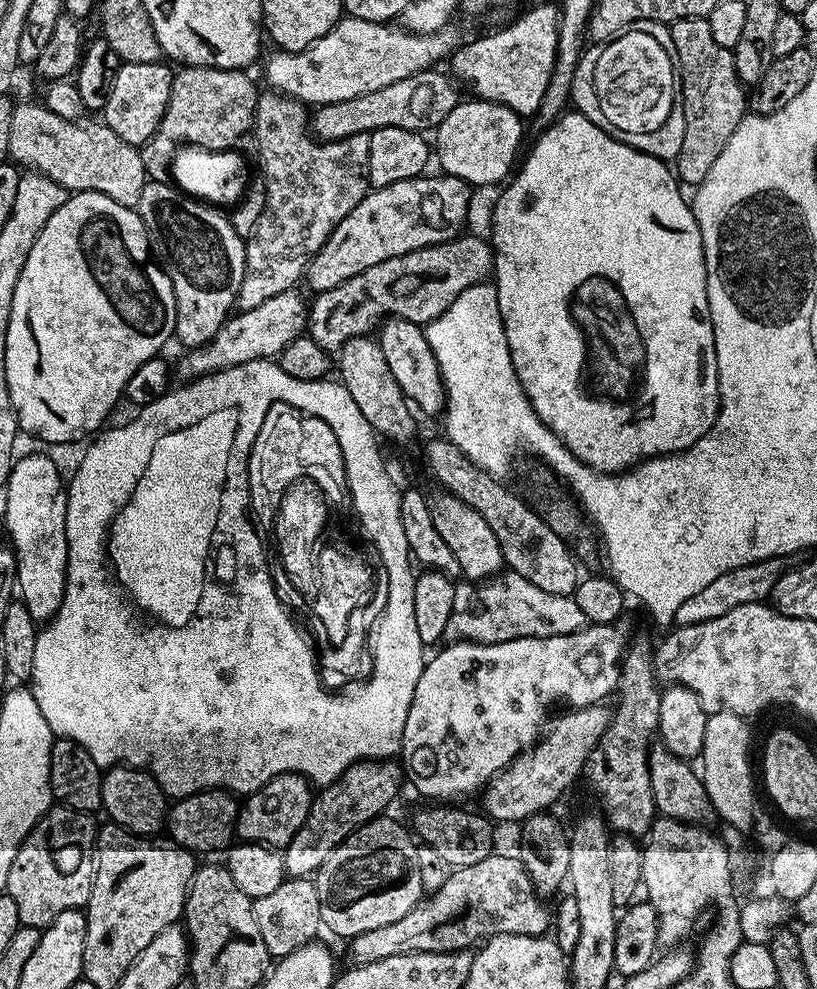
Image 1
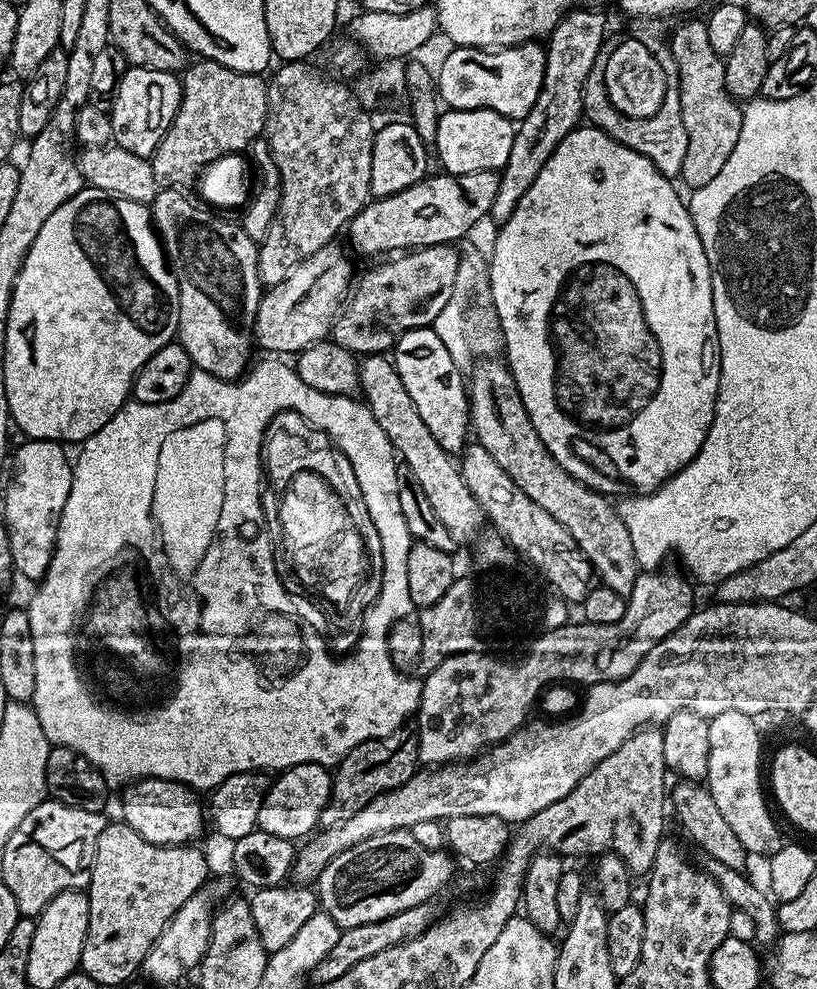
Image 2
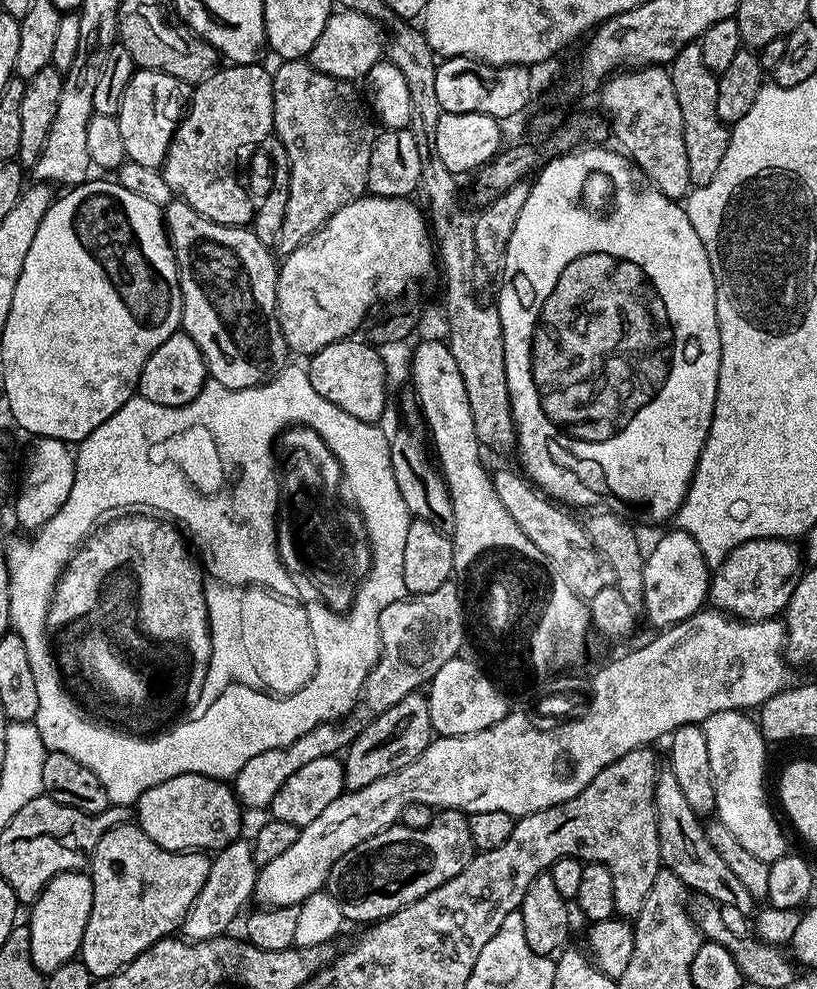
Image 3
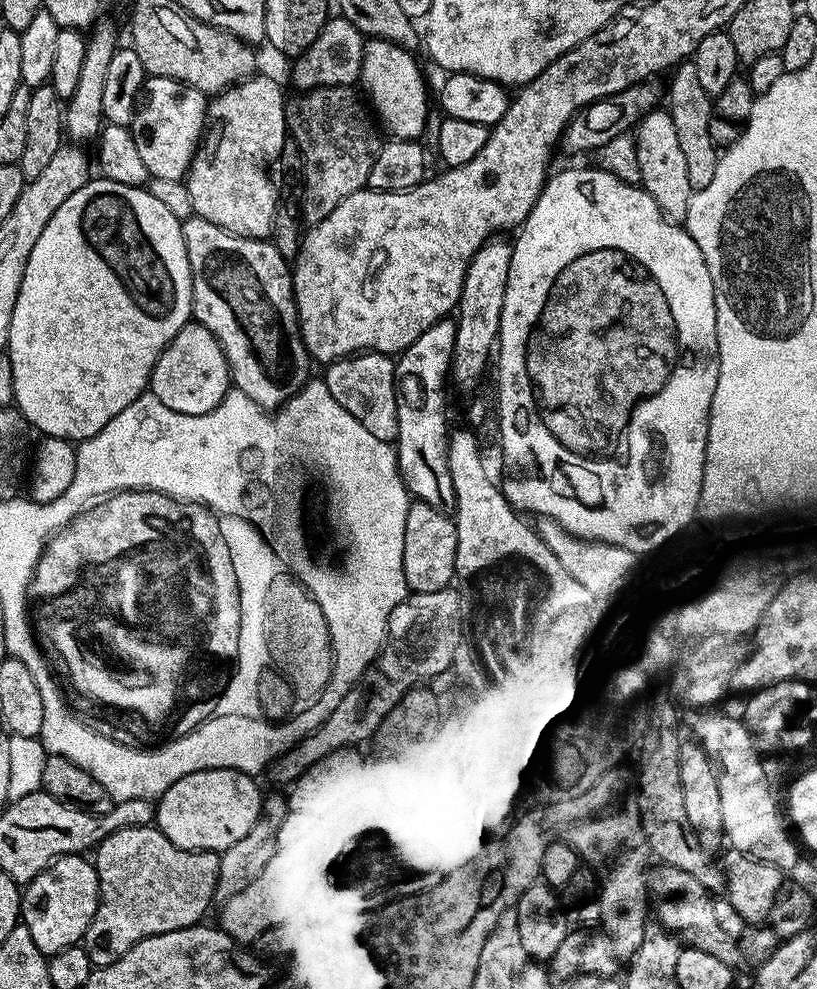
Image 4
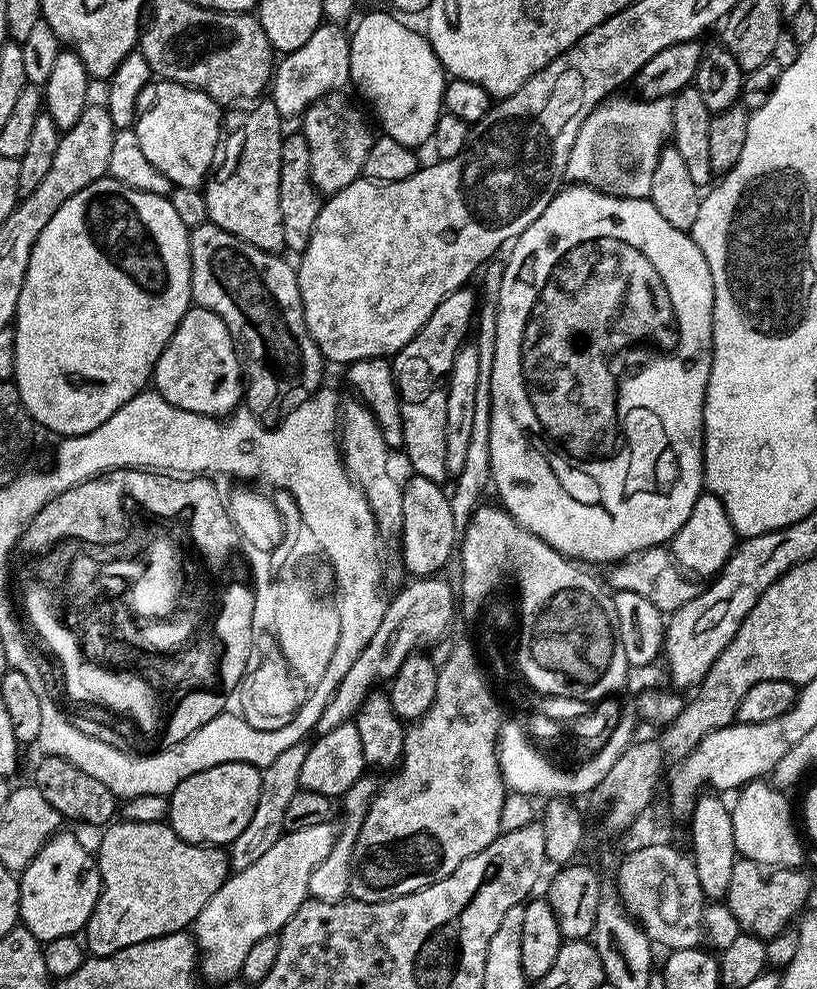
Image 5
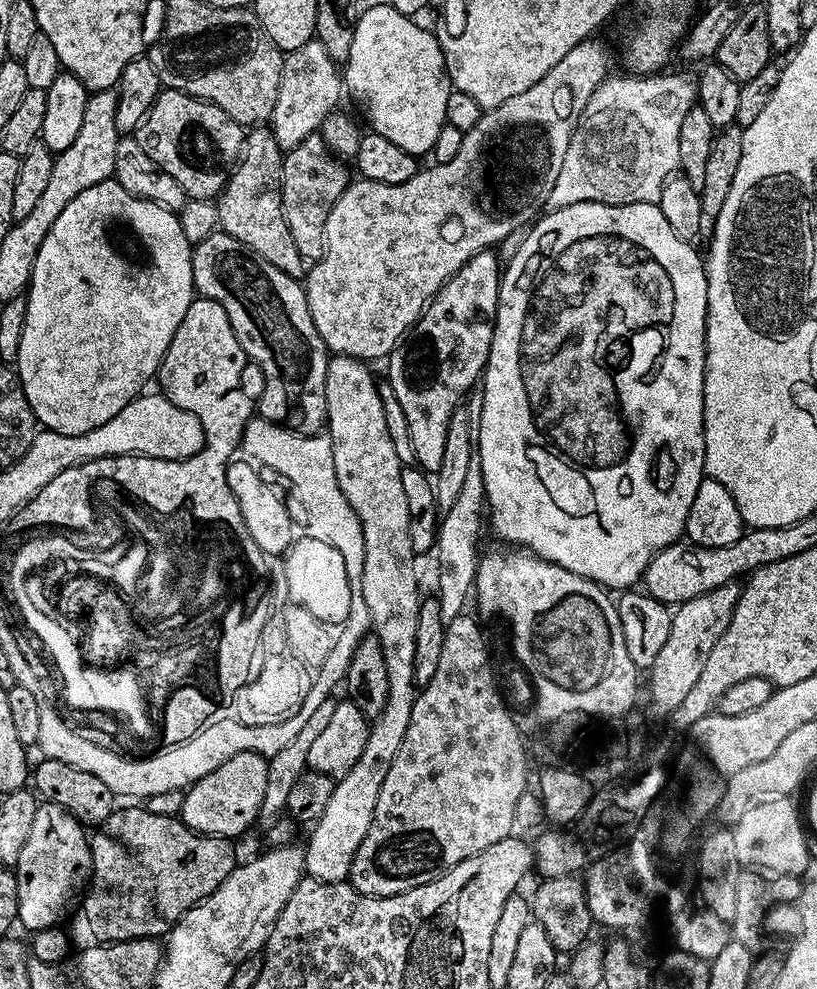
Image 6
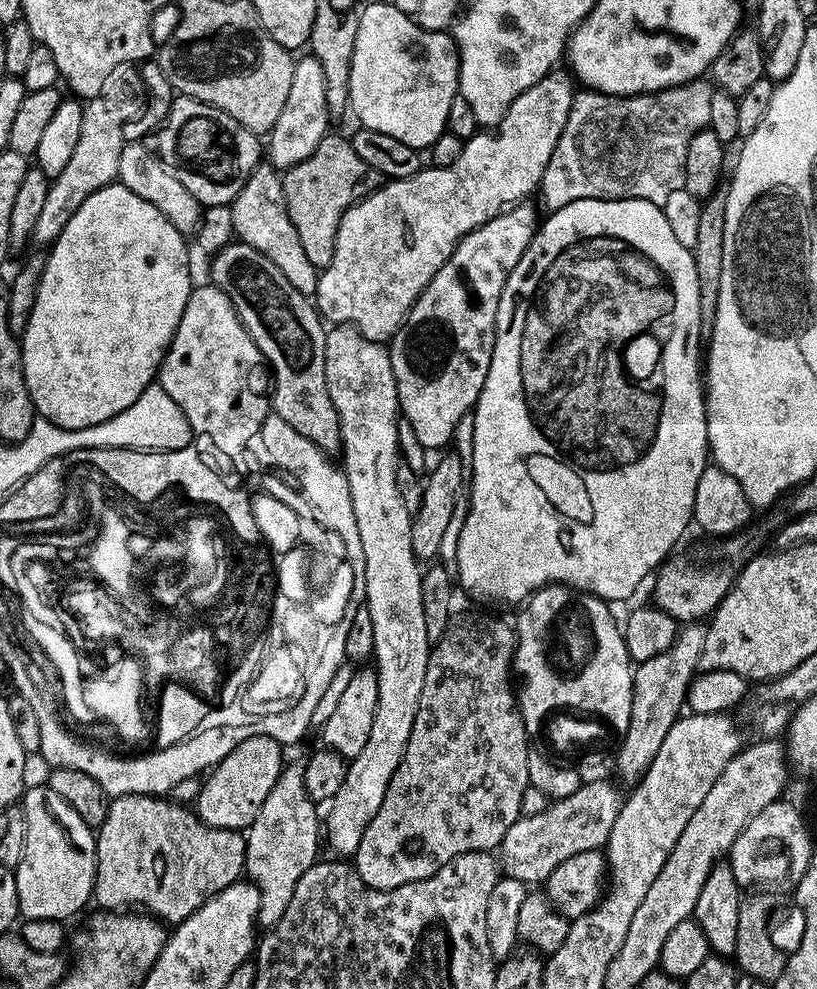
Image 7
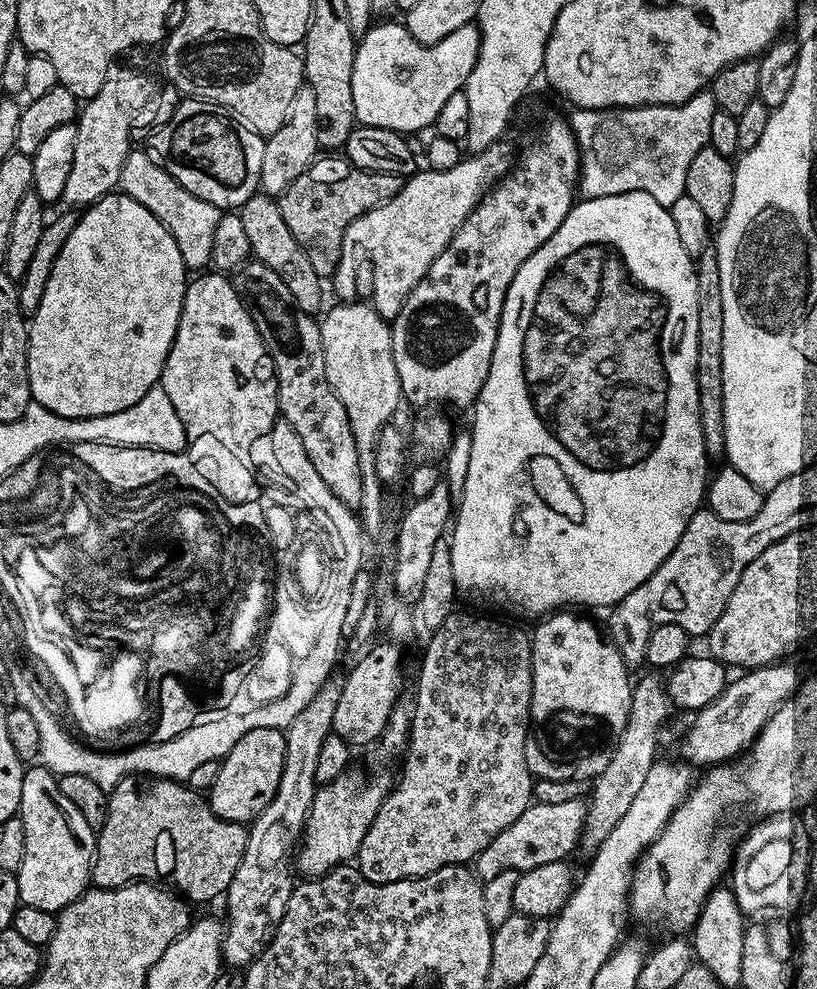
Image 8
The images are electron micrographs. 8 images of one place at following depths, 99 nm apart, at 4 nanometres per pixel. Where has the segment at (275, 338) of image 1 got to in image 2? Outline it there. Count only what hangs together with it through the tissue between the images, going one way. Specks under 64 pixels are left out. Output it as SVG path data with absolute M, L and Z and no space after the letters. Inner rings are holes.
M330 243L322 250L318 250L316 254L310 254L306 262L298 262L298 266L294 266L294 270L290 270L290 274L286 274L282 282L271 285L261 295L254 325L254 340L259 347L261 344L268 351L265 353L292 352L291 354L298 354L304 348L317 344L319 340L325 339L331 333L332 323L341 311L342 301L354 280L351 262L344 257L343 250L336 247L335 243Z

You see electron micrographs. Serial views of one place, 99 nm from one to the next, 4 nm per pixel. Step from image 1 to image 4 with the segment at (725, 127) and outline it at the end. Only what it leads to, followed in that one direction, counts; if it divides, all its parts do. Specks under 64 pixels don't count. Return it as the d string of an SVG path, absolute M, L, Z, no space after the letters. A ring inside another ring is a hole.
M691 62L675 65L671 73L672 81L666 84L666 110L674 118L674 131L678 133L678 143L682 145L682 155L686 158L686 171L690 174L692 189L710 186L718 159L718 146L710 136L713 97L702 90L696 67ZM676 72L676 73L675 73ZM668 100L668 104L667 104Z

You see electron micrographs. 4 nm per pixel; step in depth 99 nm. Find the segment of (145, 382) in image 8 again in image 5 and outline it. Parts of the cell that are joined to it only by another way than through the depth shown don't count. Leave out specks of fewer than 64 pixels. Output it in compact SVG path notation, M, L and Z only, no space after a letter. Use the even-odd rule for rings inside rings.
M106 175L98 182L90 182L86 190L78 190L74 198L62 202L58 206L58 214L46 222L42 234L38 234L38 242L34 242L34 250L30 254L30 266L26 270L26 282L22 282L22 294L18 298L18 310L14 321L16 333L16 374L14 383L22 402L33 421L40 424L48 432L57 432L57 437L81 436L90 434L90 430L98 430L102 422L106 422L130 398L149 387L156 371L156 363L166 350L170 338L175 334L176 327L187 314L192 298L192 259L188 238L190 230L178 218L171 199L158 194L146 194L142 190L134 190L122 182L113 180Z

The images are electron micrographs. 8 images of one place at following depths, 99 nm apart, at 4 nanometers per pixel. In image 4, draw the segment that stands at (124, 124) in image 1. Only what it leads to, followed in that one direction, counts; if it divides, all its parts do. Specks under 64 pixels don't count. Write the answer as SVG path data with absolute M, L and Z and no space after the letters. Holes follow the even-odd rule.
M148 76L144 81L142 99L139 101L136 113L130 125L134 146L138 146L138 154L146 166L151 178L174 178L184 180L188 167L192 164L198 143L201 141L204 128L206 130L206 115L210 100L205 93L196 88L189 88L187 84L180 84L174 78Z

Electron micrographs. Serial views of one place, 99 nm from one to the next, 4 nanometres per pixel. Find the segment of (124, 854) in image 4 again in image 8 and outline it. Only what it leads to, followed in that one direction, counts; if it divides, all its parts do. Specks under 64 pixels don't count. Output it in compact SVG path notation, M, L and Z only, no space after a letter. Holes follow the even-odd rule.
M127 776L111 789L106 822L98 830L96 838L91 883L97 888L120 888L123 884L133 882L167 882L193 905L216 900L219 896L221 899L227 893L230 878L234 878L234 870L238 870L238 862L242 862L248 841L248 828L243 823L224 820L214 814L207 799L189 788L187 783L152 778L144 782L148 784L136 788L136 782L136 776Z

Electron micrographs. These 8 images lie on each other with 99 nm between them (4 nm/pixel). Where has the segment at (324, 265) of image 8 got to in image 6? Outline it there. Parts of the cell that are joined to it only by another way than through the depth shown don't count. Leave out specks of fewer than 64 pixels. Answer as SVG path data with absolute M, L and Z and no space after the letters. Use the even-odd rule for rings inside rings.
M318 134L306 138L302 142L298 142L298 146L294 146L294 150L284 153L283 170L282 170L282 206L286 214L286 226L290 226L290 234L294 238L294 243L298 245L298 254L304 256L305 261L315 262L322 258L324 253L324 235L326 234L326 218L330 218L330 210L334 206L334 202L338 202L338 198L342 198L342 194L347 190L350 183L350 175L348 176L348 168L341 157L335 155L332 149L326 146L326 142Z

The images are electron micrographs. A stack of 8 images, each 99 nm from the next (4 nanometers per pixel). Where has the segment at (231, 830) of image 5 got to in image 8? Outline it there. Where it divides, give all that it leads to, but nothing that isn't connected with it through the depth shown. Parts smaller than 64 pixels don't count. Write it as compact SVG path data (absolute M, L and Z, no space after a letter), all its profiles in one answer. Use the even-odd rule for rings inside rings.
M255 728L250 734L234 742L234 750L225 754L220 761L218 778L207 793L206 799L212 805L214 814L224 820L251 822L274 798L278 782L282 778L282 766L286 762L286 738L278 728Z

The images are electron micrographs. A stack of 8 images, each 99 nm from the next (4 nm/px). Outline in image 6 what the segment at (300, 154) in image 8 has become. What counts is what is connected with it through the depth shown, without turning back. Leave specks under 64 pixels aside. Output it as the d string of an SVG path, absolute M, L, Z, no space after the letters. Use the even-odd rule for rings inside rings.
M314 38L306 42L306 46L298 46L298 50L287 53L282 66L278 102L274 102L270 121L274 142L278 142L283 152L289 152L298 146L298 142L317 135L324 119L337 111L340 91L343 93L345 88L337 61L330 58L320 40Z

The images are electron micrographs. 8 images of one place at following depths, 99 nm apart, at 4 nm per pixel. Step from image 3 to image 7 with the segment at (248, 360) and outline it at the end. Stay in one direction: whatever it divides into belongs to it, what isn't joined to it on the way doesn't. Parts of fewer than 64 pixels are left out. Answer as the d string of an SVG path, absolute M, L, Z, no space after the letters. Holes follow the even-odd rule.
M233 242L225 246L221 252L211 257L212 276L211 283L222 289L230 298L238 318L246 326L250 338L258 346L261 357L272 367L272 376L276 379L276 385L270 391L270 408L282 422L294 426L302 438L310 438L314 446L329 454L340 452L342 442L342 430L338 410L334 410L334 402L330 402L330 394L326 390L326 362L324 361L324 338L326 324L322 319L315 303L309 297L298 294L290 282L282 275L282 270L270 262L258 250L254 250L243 242Z

